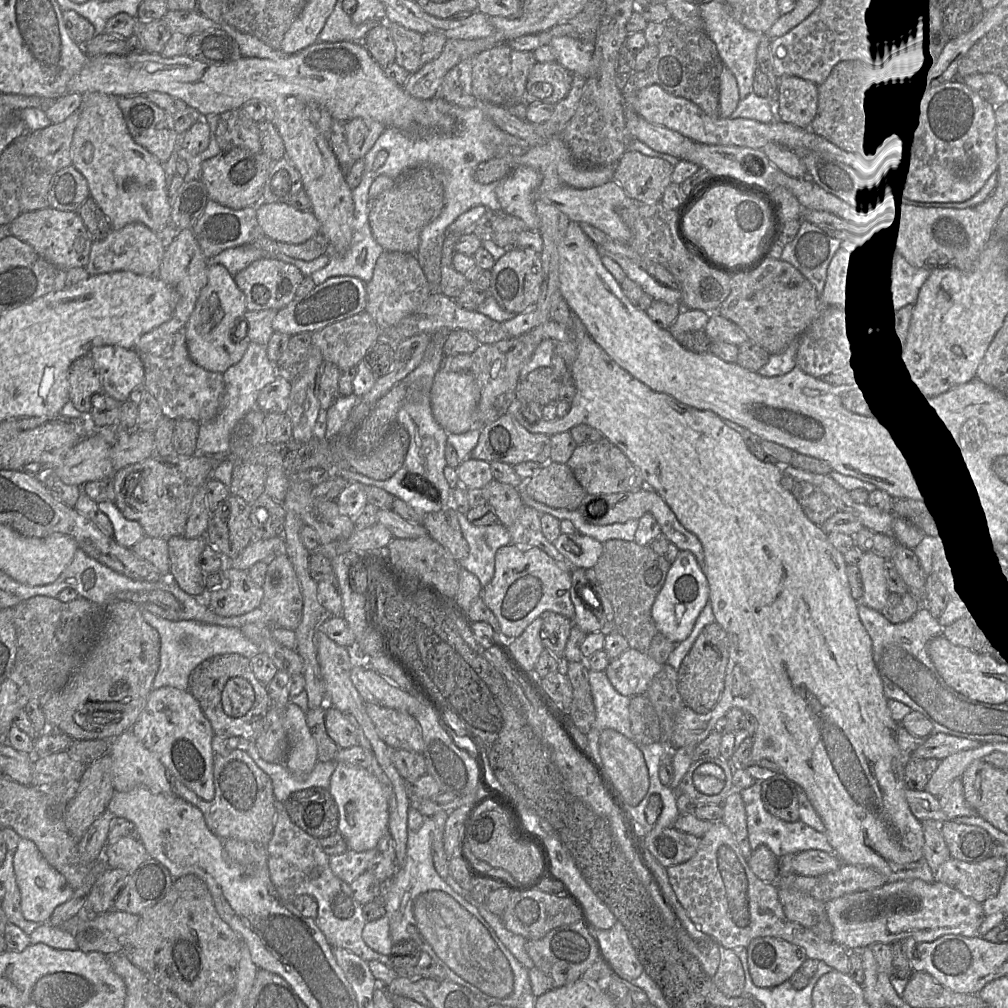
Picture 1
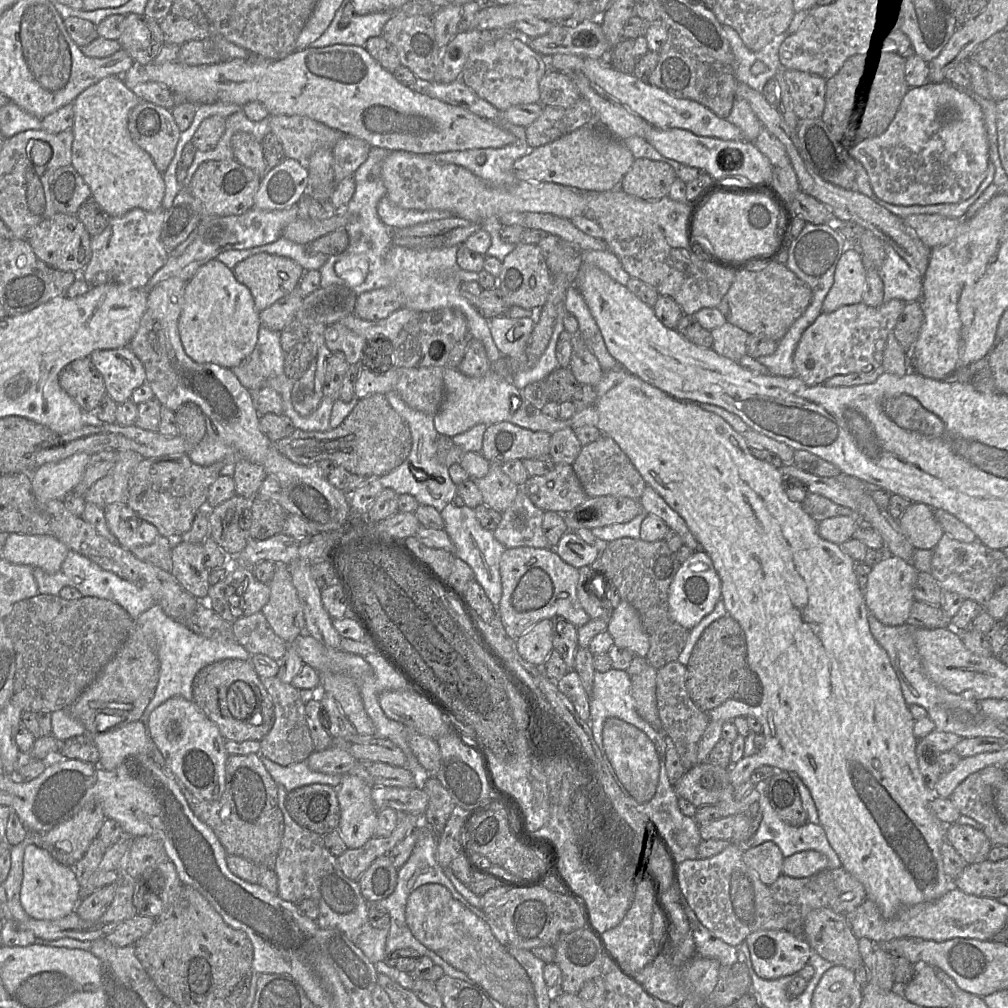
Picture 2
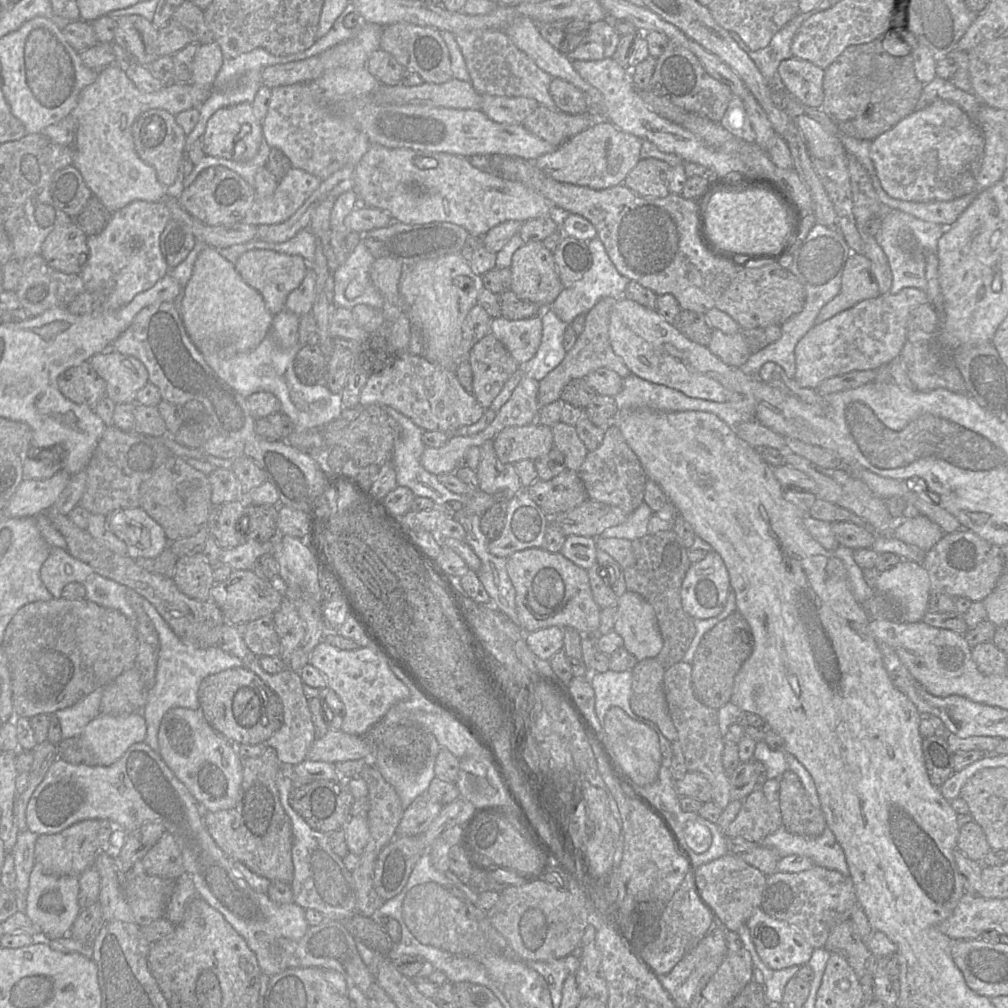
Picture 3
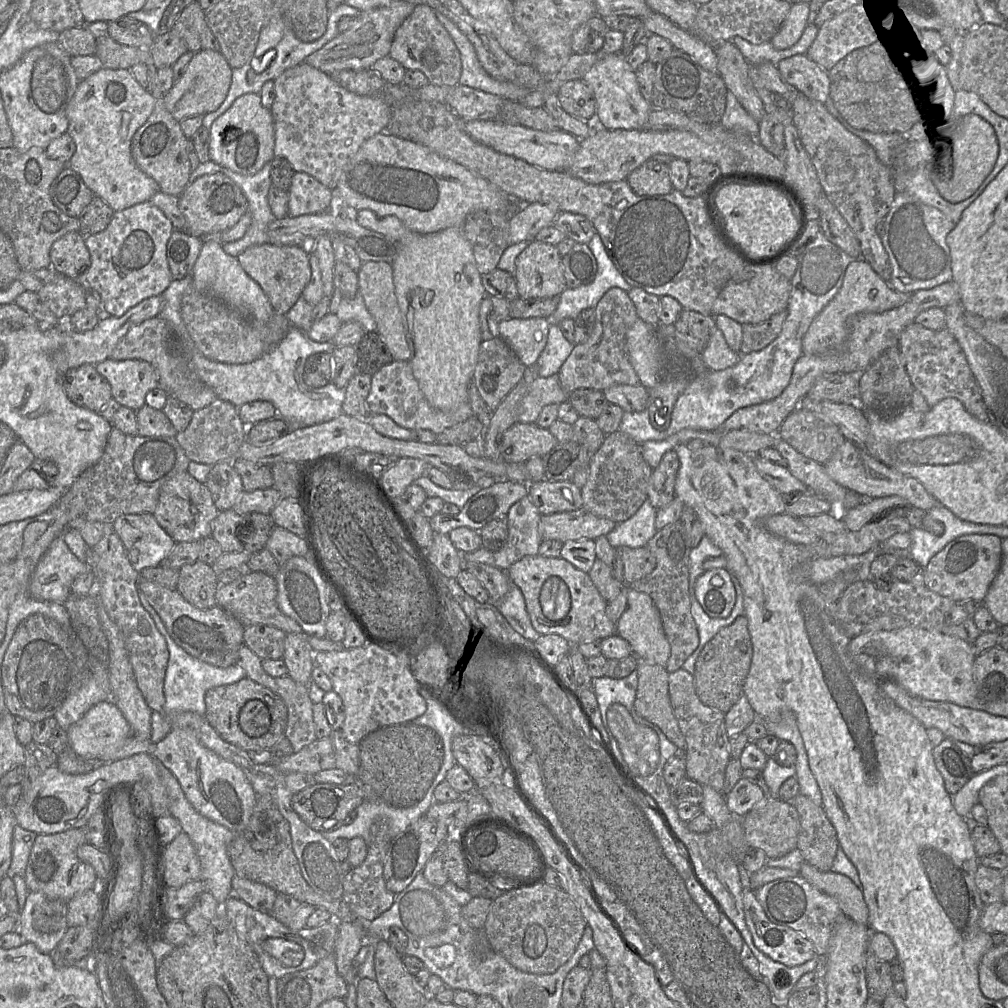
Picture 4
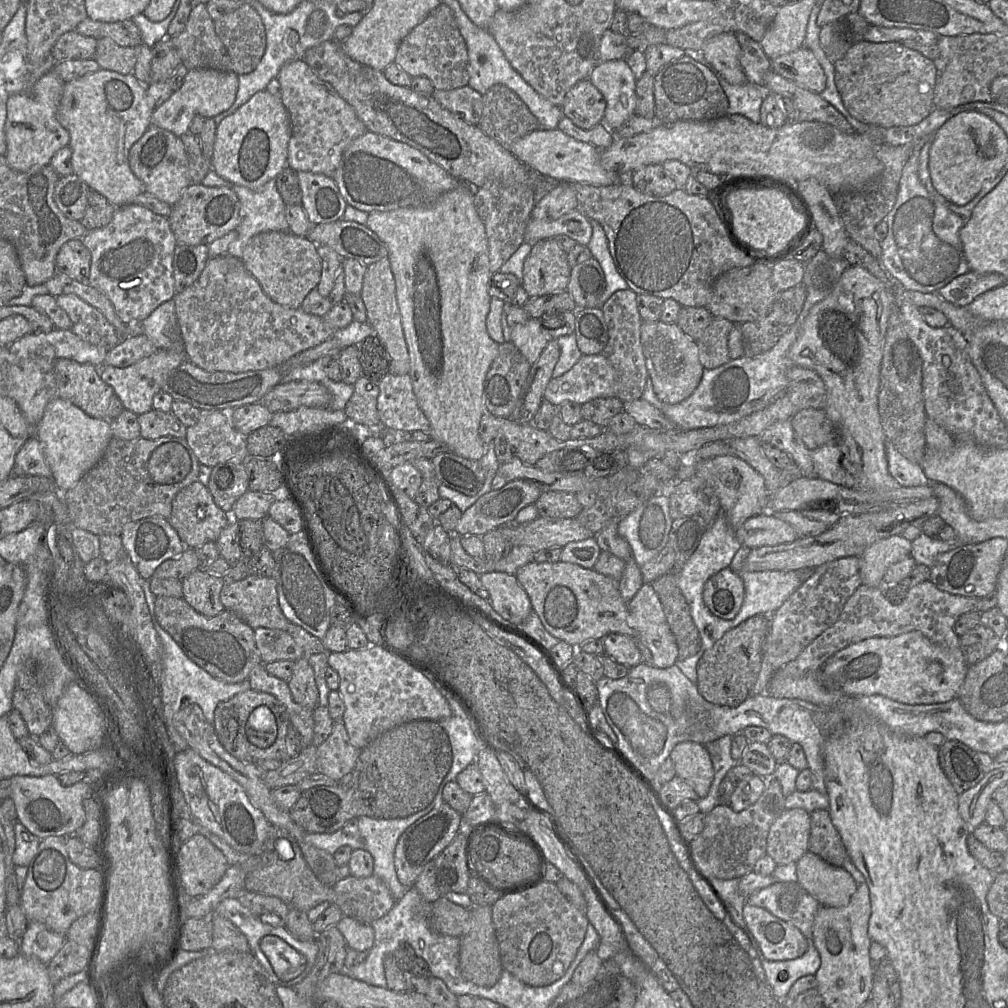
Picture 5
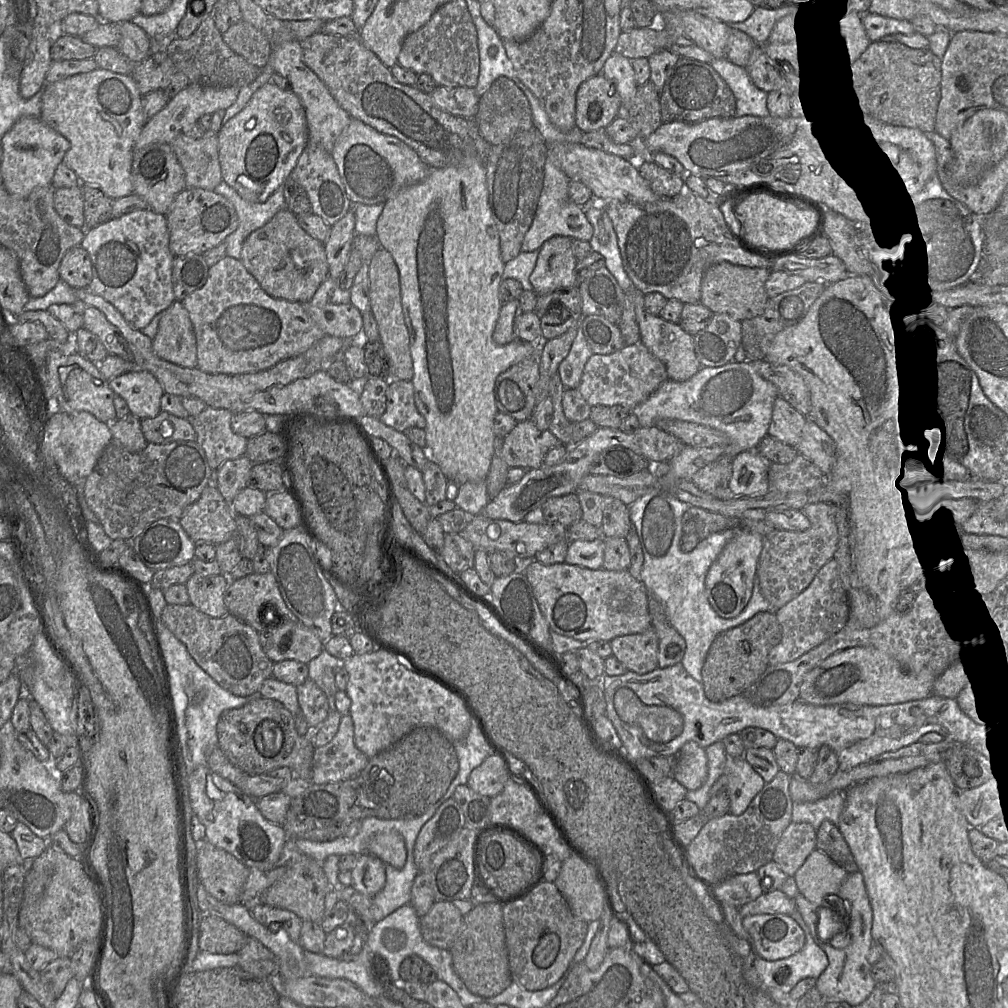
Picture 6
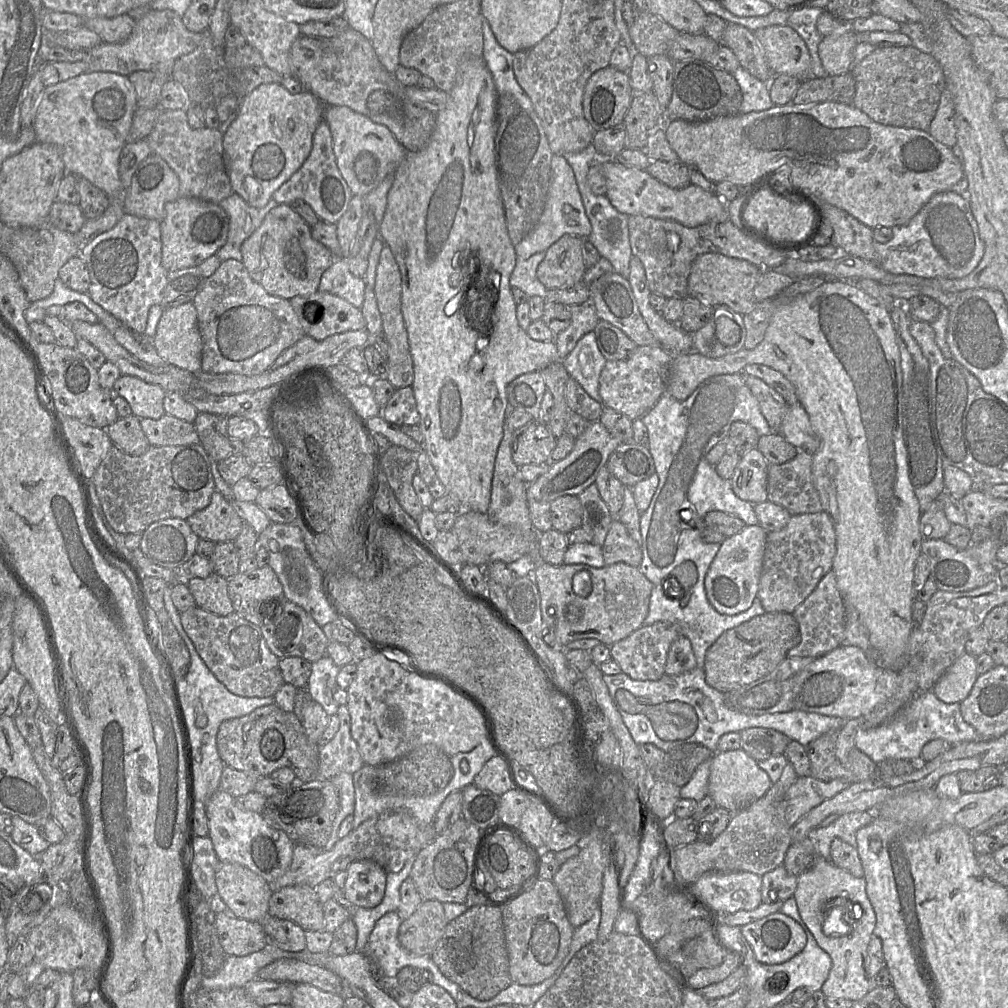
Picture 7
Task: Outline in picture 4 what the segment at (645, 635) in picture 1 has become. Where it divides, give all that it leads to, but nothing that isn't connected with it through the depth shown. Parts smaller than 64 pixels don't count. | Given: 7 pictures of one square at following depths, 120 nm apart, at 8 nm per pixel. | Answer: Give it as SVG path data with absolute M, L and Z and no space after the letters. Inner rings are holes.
M678 521L658 530L646 547L656 559L654 570L647 576L628 585L629 588L648 594L659 610L663 630L670 645L665 666L667 672L682 668L699 644L698 630L691 613L689 588L689 562L691 542L683 524Z

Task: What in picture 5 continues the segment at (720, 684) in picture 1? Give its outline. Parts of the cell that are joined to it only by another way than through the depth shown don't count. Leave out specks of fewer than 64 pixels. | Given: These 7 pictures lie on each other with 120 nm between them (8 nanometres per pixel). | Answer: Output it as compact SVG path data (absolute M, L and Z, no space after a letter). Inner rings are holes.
M769 615L752 616L727 631L697 664L697 682L701 696L709 703L721 707L736 707L751 694L761 670L763 646L770 626Z

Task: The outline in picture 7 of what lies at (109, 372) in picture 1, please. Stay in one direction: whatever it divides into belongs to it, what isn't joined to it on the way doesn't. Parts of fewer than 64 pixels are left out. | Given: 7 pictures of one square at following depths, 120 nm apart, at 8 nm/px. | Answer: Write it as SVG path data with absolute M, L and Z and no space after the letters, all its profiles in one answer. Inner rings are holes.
M192 302L163 310L152 345L165 363L192 373L201 370L203 340L198 328L197 312ZM121 375L114 383L112 392L123 397L132 409L132 415L139 419L158 420L165 414L166 392L158 385L129 375Z

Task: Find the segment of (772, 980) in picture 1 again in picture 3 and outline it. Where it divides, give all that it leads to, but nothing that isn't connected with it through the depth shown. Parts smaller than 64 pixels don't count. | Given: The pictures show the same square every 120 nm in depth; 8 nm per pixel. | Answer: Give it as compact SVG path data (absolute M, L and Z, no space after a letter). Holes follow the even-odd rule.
M757 908L746 922L755 949L771 969L780 970L808 964L814 948L800 931Z

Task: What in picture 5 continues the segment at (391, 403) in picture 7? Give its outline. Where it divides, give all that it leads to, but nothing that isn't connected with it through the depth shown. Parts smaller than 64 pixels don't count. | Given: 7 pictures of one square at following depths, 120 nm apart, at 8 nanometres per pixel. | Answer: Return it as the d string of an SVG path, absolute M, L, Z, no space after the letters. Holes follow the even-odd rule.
M390 372L380 380L377 410L382 426L388 430L421 430L430 434L431 424L418 404L410 374L396 375Z

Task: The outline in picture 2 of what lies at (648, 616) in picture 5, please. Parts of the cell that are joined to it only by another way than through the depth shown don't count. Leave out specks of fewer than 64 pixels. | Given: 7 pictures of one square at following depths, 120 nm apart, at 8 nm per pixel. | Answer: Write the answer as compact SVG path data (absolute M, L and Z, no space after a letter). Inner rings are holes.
M621 601L608 619L606 631L612 636L614 644L630 650L634 656L646 657L649 650L649 638L643 629L636 609L626 601Z

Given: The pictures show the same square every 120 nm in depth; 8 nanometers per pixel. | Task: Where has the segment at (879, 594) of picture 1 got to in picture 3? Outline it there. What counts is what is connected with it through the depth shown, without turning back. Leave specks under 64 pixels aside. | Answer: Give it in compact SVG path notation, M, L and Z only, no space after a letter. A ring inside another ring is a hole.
M902 559L893 568L882 571L877 579L874 590L894 603L900 614L899 620L902 622L920 622L929 610L930 580L923 565L914 561Z

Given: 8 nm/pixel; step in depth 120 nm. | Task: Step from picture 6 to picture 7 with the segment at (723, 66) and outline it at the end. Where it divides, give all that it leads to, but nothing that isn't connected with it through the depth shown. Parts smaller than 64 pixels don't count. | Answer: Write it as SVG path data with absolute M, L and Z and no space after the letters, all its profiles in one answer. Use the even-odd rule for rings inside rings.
M741 66L732 75L738 82L743 95L741 114L768 110L775 105L770 97L769 83L760 81Z

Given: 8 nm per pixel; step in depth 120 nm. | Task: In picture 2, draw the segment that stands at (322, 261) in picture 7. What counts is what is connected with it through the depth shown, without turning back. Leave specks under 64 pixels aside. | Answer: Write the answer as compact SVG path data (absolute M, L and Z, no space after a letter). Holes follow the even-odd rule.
M267 253L249 256L233 268L236 280L250 290L259 312L291 293L305 272L294 260Z

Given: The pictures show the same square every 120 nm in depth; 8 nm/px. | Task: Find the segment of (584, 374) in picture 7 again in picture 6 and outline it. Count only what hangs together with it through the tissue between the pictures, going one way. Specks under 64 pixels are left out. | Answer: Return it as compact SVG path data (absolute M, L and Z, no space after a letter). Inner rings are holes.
M579 331L573 341L569 354L560 363L557 371L566 389L577 389L581 381L584 367L593 354L584 334L582 331Z

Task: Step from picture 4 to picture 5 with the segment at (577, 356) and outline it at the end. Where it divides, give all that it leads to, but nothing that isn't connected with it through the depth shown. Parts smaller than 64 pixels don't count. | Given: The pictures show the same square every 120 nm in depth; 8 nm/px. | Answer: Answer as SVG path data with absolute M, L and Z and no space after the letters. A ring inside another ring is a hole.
M619 290L613 293L601 306L609 331L609 341L603 351L611 364L620 373L620 389L617 397L623 402L642 398L648 372L645 368L645 357L641 345L641 325L637 307L637 294L631 290Z

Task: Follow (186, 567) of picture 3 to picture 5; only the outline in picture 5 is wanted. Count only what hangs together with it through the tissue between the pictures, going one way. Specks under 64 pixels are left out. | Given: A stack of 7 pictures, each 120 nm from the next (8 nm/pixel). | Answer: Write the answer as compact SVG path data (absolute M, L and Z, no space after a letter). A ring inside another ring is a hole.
M198 568L182 579L183 599L197 612L214 617L225 610L220 600L223 576Z

